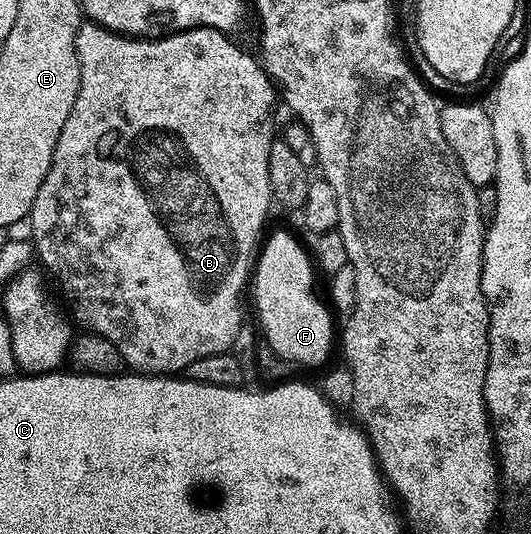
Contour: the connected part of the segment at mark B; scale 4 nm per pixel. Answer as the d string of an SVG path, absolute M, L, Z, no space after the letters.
M91 20L81 21L76 37L76 55L80 65L80 87L78 96L74 100L74 108L70 116L66 116L66 124L62 124L62 132L56 141L54 156L50 164L50 172L46 172L46 180L42 180L42 188L38 188L38 196L34 196L34 204L30 215L32 222L32 235L30 241L34 247L35 257L40 258L39 265L43 267L49 275L60 281L60 286L64 289L64 298L68 301L68 306L72 309L70 318L77 327L85 331L102 336L122 352L125 367L142 374L155 374L157 376L176 376L187 371L194 360L202 360L202 356L214 356L215 354L227 354L233 349L236 337L240 334L240 293L245 293L250 282L250 271L254 266L254 259L258 254L258 247L262 242L262 235L265 233L264 221L268 218L268 205L273 205L274 195L270 188L270 144L274 140L272 134L272 101L277 101L278 91L268 73L264 70L259 61L256 62L244 50L239 50L231 42L229 35L222 30L216 30L212 26L196 26L192 30L183 30L177 34L165 34L162 38L133 38L126 34L115 34L105 26L99 26L97 22Z

